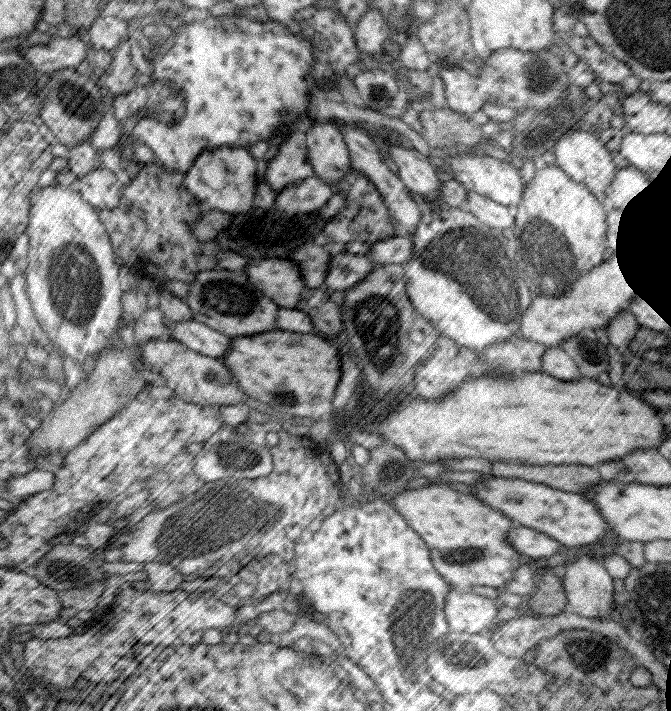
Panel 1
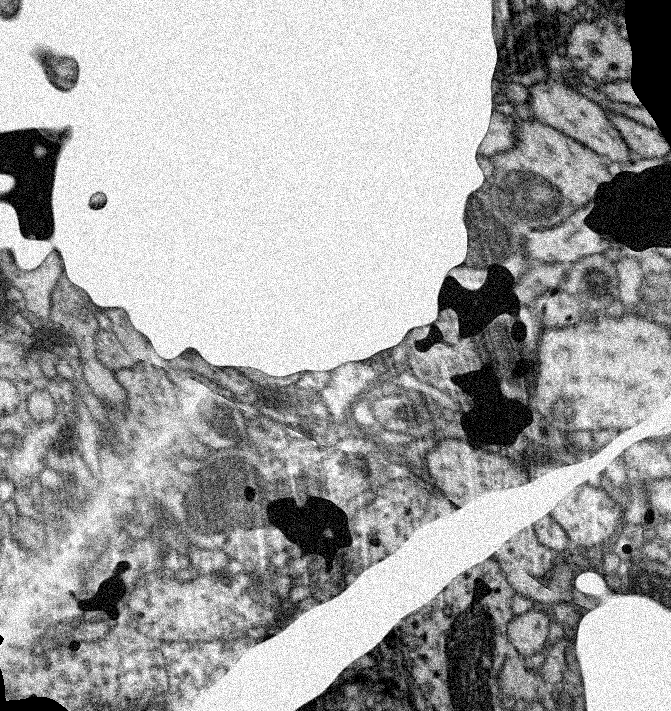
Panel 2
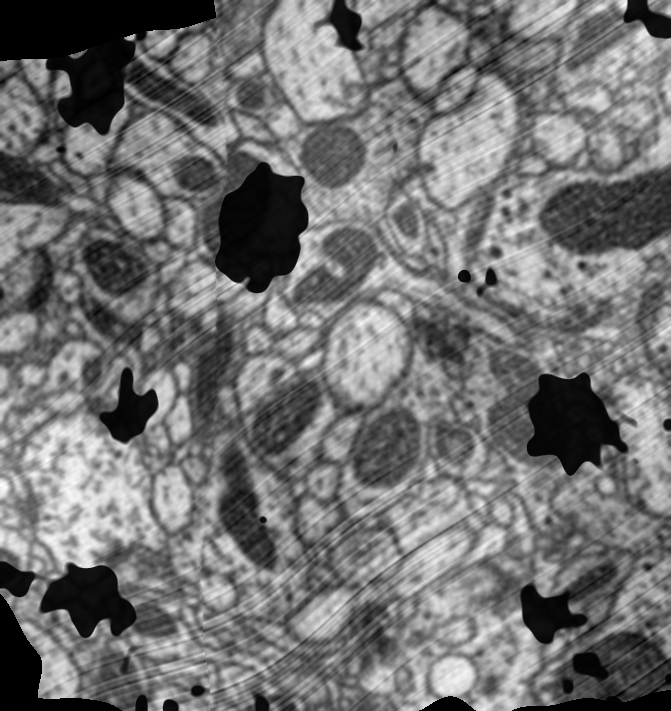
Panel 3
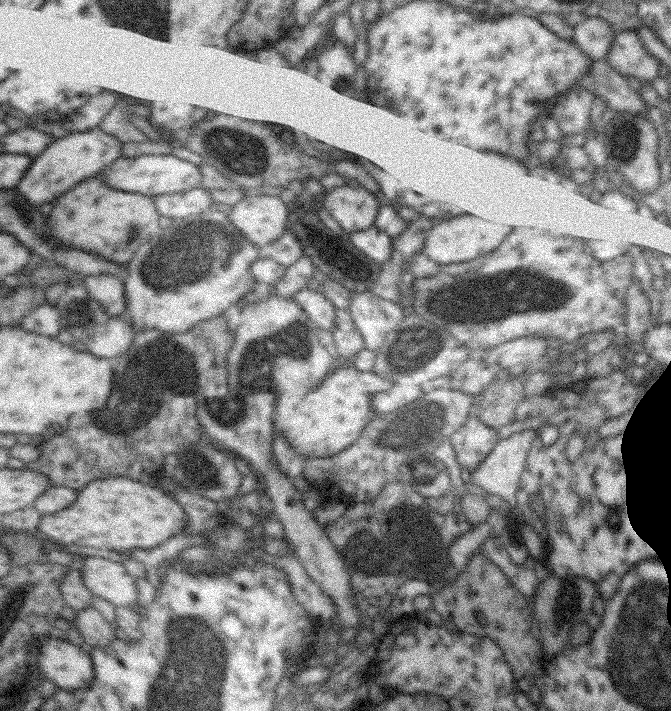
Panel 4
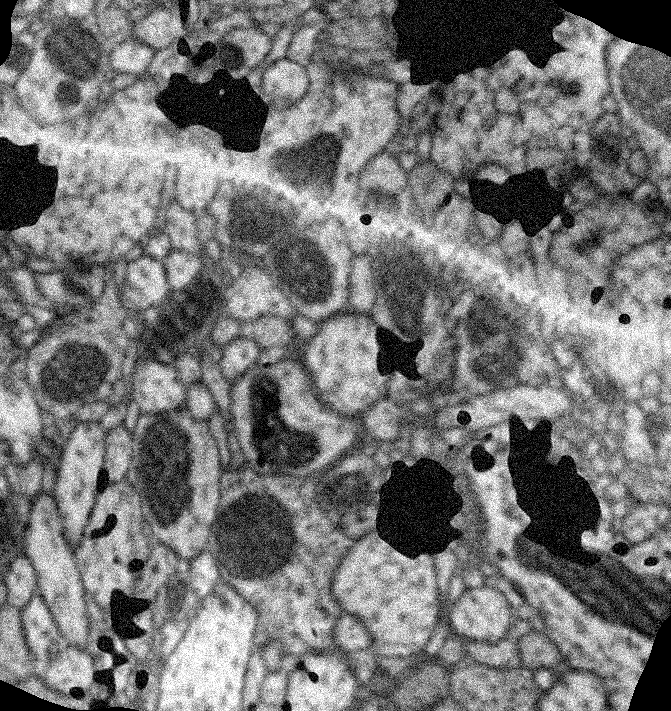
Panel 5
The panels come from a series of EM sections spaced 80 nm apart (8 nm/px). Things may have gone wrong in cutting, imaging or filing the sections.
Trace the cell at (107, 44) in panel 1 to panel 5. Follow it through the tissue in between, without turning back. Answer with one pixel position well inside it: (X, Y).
(130, 57)

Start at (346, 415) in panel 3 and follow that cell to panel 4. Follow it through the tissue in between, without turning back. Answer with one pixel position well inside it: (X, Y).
(384, 402)

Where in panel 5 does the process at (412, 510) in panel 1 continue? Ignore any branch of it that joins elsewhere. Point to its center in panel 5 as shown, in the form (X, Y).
(384, 582)

